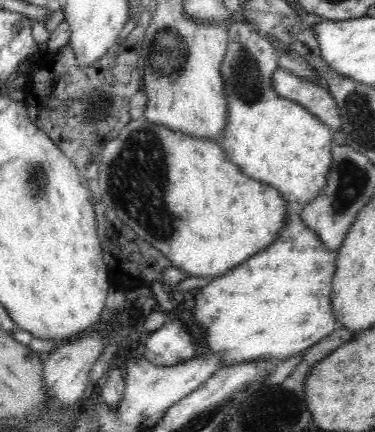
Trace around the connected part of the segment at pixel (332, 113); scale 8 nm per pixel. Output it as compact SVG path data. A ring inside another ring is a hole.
M278 67L273 73L272 86L281 97L298 102L333 131L340 129L339 110L327 87L299 79L294 73Z

